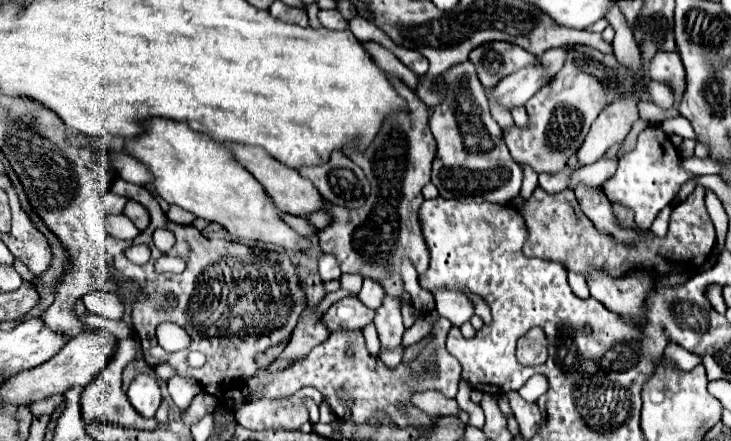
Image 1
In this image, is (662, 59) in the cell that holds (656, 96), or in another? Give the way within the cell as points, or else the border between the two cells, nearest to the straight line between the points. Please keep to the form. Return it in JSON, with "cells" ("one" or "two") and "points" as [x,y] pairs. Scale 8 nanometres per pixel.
{"cells":"two","points":[[651,80],[657,80],[658,82],[666,83],[669,86],[669,89],[673,91],[676,105]]}

